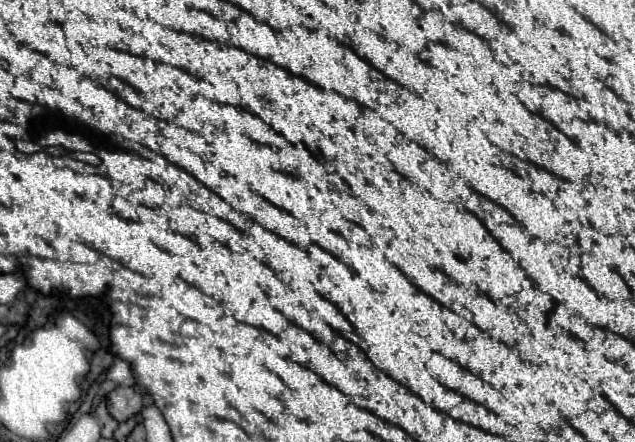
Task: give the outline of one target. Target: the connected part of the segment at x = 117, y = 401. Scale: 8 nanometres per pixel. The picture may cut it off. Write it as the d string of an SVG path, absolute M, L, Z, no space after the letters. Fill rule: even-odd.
M116 386L106 396L106 402L108 402L110 414L118 422L128 420L130 416L136 416L142 410L142 394L138 394L138 390L134 390L134 386Z

